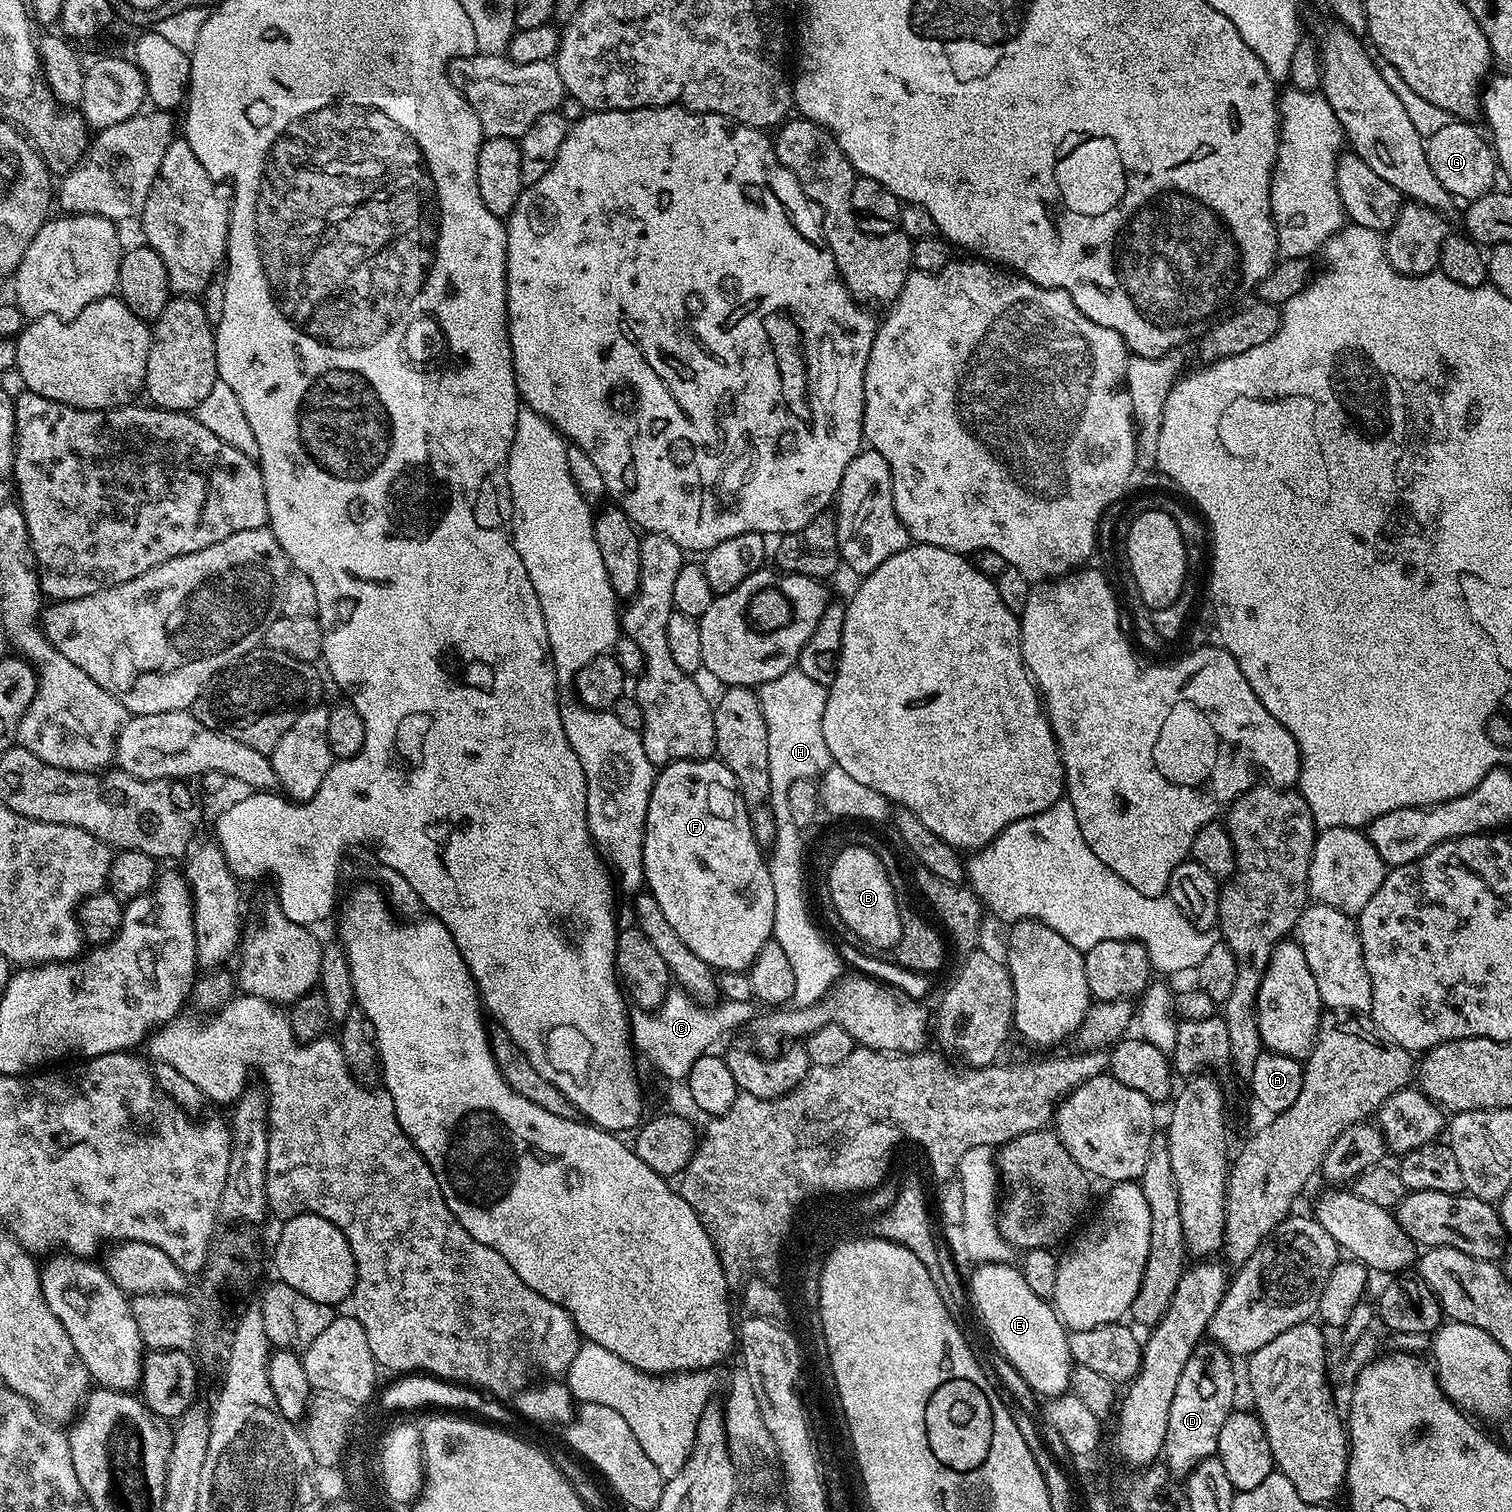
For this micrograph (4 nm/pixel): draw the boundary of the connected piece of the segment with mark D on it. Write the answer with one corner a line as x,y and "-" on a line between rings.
1213,1342
1201,1343
1200,1347
1190,1354
1182,1378
1178,1378
1178,1387
1174,1389
1174,1403
1170,1405
1170,1422
1166,1425
1166,1442
1162,1453
1162,1463
1169,1473
1176,1478
1188,1477
1203,1460
1216,1455
1218,1433
1222,1422
1234,1411
1232,1399
1236,1396
1236,1372
1232,1369
1233,1357

